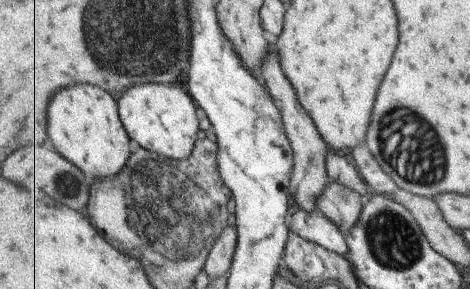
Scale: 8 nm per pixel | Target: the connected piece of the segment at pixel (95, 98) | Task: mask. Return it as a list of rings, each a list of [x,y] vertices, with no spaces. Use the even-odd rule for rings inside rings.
[[[79,83],[62,88],[55,93],[52,104],[47,109],[48,142],[58,153],[78,166],[90,180],[110,176],[114,178],[127,166],[131,158],[131,138],[123,126],[119,114],[119,102],[106,89],[89,83]]]

